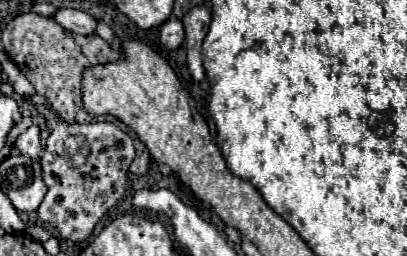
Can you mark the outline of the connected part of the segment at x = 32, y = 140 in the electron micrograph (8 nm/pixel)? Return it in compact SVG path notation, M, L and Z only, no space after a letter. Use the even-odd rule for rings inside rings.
M30 126L24 134L18 136L16 140L16 150L24 156L30 156L32 160L38 160L42 154L42 144L40 144L40 128Z

